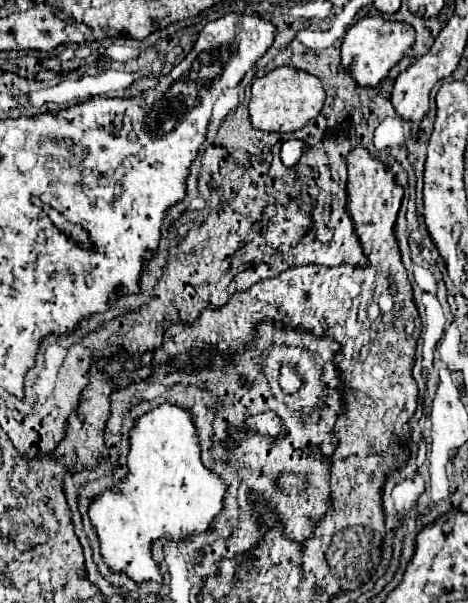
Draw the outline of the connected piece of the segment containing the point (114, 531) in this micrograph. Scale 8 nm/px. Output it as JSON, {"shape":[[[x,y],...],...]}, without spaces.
{"shape":[[[164,402],[156,408],[152,408],[150,412],[146,412],[144,416],[136,418],[134,426],[130,428],[130,452],[128,452],[128,474],[126,478],[122,478],[114,488],[106,488],[98,498],[90,498],[90,506],[88,506],[88,516],[90,516],[90,522],[92,522],[92,528],[100,540],[100,554],[106,562],[106,566],[110,568],[112,574],[126,574],[130,580],[134,580],[138,586],[142,586],[144,582],[156,582],[156,584],[162,584],[162,572],[160,572],[160,566],[158,562],[152,558],[152,546],[156,540],[172,540],[172,542],[182,542],[190,536],[196,536],[196,534],[204,534],[204,532],[210,532],[214,520],[224,512],[224,498],[226,498],[226,492],[228,492],[228,484],[222,476],[214,474],[212,470],[208,470],[204,464],[202,464],[202,458],[200,458],[200,438],[198,438],[198,430],[196,430],[196,424],[192,420],[192,410],[186,410],[178,404],[170,404],[170,402]]]}

